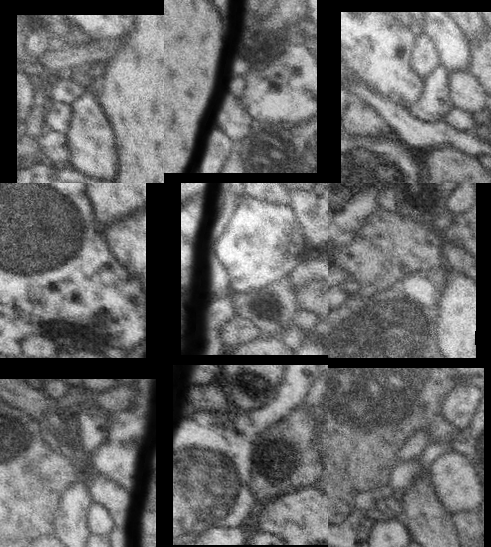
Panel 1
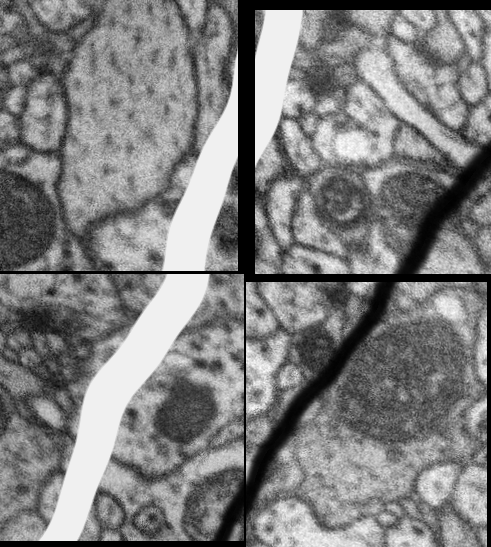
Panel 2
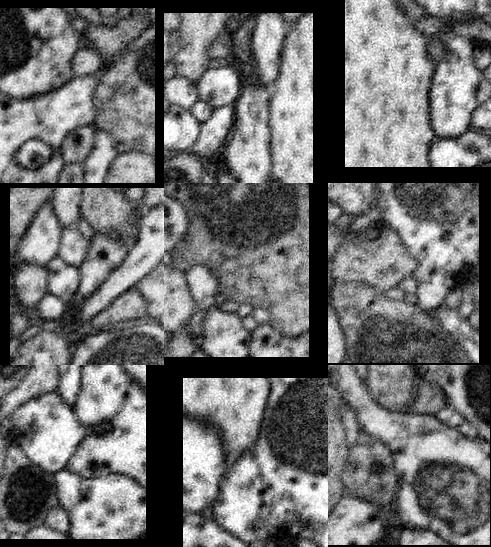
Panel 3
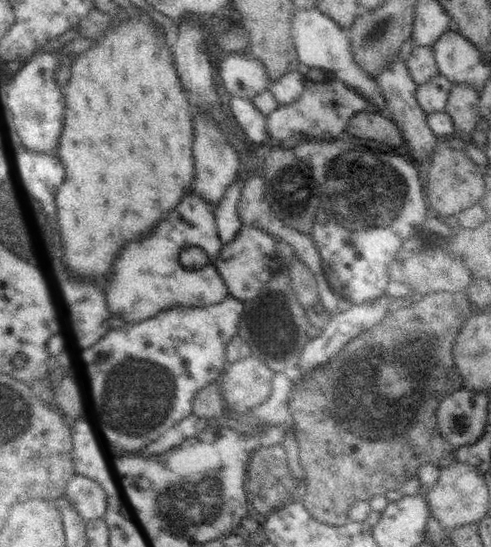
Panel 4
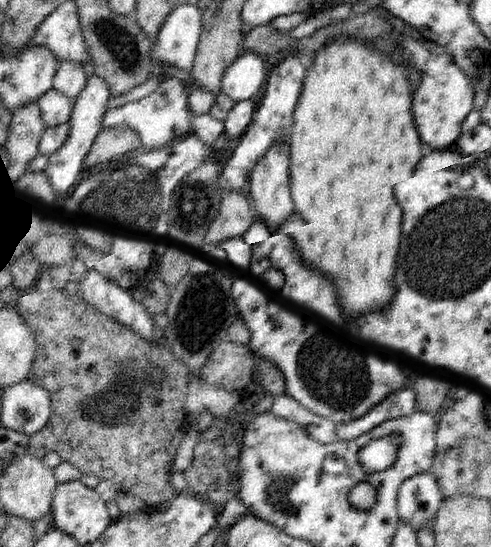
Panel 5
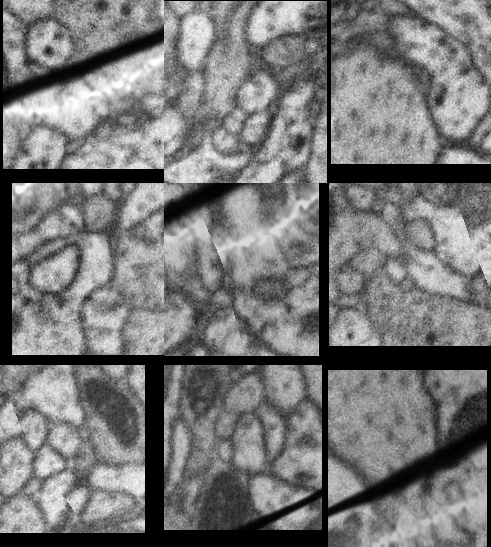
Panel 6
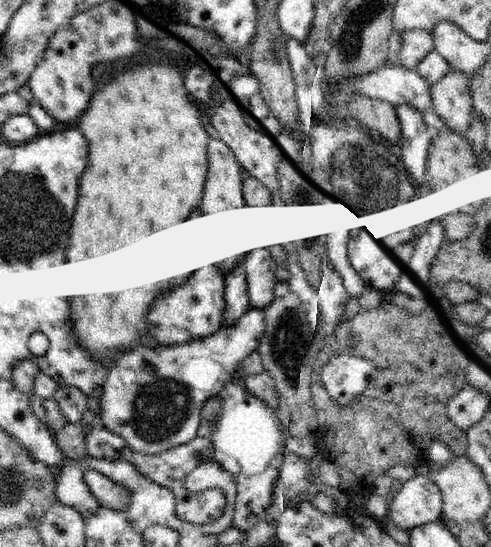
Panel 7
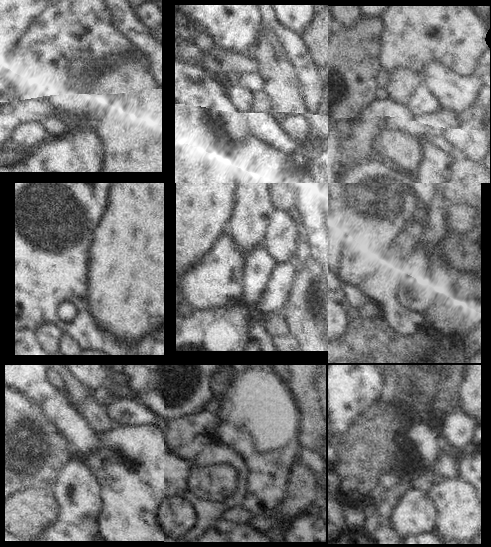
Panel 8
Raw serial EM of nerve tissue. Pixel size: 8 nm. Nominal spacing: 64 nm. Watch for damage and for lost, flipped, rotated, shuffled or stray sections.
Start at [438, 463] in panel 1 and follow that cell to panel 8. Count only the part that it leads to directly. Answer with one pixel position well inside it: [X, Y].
[461, 515]

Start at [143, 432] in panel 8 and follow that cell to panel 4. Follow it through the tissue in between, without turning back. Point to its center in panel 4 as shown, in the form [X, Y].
[178, 499]

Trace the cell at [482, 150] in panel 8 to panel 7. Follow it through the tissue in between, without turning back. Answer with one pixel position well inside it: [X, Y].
[452, 97]

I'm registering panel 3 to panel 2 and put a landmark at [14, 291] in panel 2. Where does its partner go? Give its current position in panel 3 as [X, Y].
[310, 499]

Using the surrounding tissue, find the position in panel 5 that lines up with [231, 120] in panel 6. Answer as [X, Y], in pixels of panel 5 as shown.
[218, 107]

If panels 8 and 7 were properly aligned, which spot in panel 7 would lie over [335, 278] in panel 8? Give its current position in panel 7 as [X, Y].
[337, 269]

